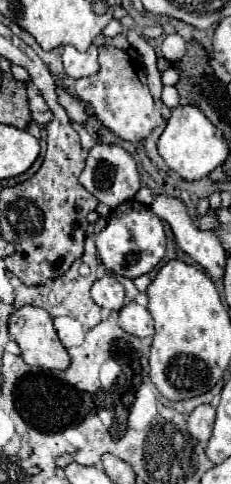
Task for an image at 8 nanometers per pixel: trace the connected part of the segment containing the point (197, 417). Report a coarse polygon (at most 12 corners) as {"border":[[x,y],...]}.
{"border":[[201,404],[189,414],[189,434],[199,442],[211,438],[215,408]]}

